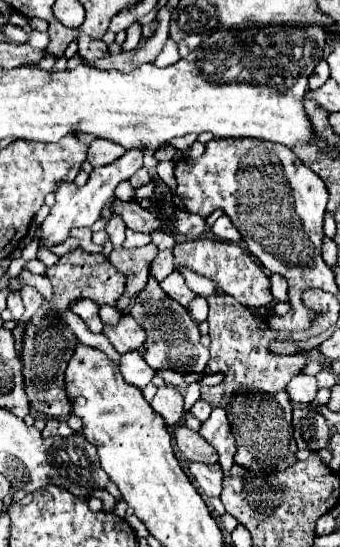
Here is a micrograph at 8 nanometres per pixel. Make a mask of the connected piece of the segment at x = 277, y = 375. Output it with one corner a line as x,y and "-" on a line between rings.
216,286
216,294
208,296
208,326
210,326
210,362
204,370
204,376
208,374
216,374
222,372
224,380
222,382
238,382
238,390
236,394
228,394
222,396
222,382
218,386
202,386
200,394
202,400
206,400
210,406
214,408
222,408
228,414
228,422
236,440
236,456
234,460
240,466
248,466
250,470
280,470
280,468
288,468
296,462
296,442
292,438
292,404
290,398
286,396
286,384
290,378
294,378
304,366
306,366
306,354
294,354
294,356
274,356
268,352
268,342
276,336
274,330
270,330
268,320
254,314
252,310
248,310
246,306
234,302
234,298
230,298
228,294
224,294
218,286

